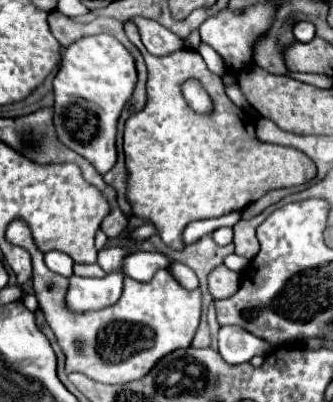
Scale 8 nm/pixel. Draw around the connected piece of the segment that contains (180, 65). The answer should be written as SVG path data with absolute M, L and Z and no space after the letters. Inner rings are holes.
M132 21L124 23L126 37L140 49L146 67L148 67L148 103L142 111L134 113L126 121L124 129L124 155L126 155L126 171L128 171L128 199L132 205L132 215L144 221L150 221L158 227L158 235L172 249L182 249L182 231L188 223L198 219L222 217L232 211L240 211L250 203L264 197L268 191L296 187L312 181L316 177L314 161L294 147L270 145L262 143L254 135L254 121L238 109L226 95L224 85L218 75L208 71L204 59L198 51L180 49L164 57L150 55L140 41L138 29ZM188 79L196 79L202 83L206 93L210 95L214 109L206 115L196 113L184 99L182 83Z

